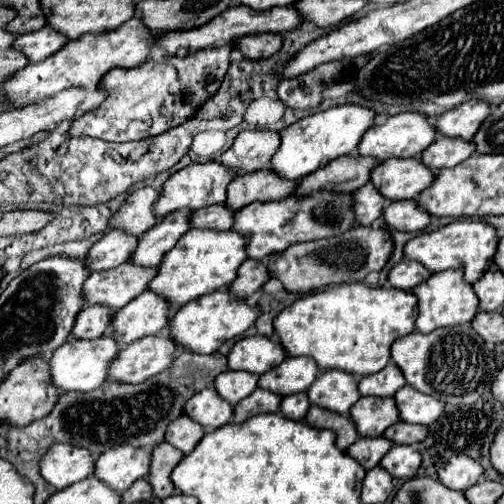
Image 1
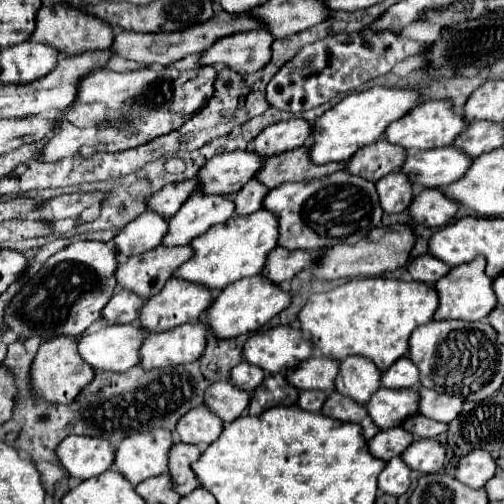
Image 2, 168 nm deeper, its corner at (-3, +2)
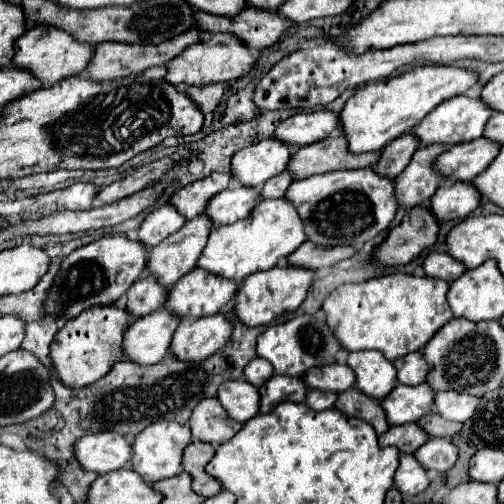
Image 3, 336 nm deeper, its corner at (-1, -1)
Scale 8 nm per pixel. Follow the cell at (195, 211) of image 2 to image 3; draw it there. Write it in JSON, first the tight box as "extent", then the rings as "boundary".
{"extent":[203,178,257,226],"boundary":[[[232,178],[226,190],[215,194],[207,202],[203,216],[207,216],[213,226],[233,224],[233,222],[249,216],[249,212],[255,208],[255,204],[257,204],[257,190],[255,188],[249,190]]]}

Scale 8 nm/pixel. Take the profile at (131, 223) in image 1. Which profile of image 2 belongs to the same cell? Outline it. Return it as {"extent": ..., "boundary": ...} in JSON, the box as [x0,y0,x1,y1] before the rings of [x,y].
{"extent":[149,179,199,219],"boundary":[[[199,179],[169,183],[149,199],[149,209],[159,213],[161,217],[171,219],[179,211],[179,207],[191,197],[191,193],[195,193],[197,189],[199,189]]]}

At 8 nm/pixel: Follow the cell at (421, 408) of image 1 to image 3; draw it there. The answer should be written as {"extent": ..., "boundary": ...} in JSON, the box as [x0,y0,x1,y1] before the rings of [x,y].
{"extent":[435,392,477,422],"boundary":[[[437,392],[435,394],[435,410],[445,420],[465,422],[473,416],[477,406],[477,398],[469,394],[457,394],[457,392]]]}

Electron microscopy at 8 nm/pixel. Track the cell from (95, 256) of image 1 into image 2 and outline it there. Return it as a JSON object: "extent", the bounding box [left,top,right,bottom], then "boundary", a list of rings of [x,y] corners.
{"extent":[113,211,167,259],"boundary":[[[145,211],[135,221],[125,225],[123,231],[119,231],[119,235],[113,239],[113,243],[117,251],[127,259],[131,255],[141,255],[155,249],[167,235],[167,229],[167,219],[155,215],[153,211]]]}

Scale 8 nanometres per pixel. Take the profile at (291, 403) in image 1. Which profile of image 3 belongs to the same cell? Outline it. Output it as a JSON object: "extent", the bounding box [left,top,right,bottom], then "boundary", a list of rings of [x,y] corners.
{"extent":[305,390,337,410],"boundary":[[[309,390],[305,396],[305,404],[313,410],[327,410],[335,404],[337,394],[333,392],[321,392],[321,390]]]}

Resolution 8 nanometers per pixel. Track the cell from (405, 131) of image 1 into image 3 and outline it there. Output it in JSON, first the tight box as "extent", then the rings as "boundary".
{"extent":[413,96,493,146],"boundary":[[[455,96],[445,102],[441,102],[429,116],[425,116],[419,124],[413,126],[413,136],[419,140],[421,146],[429,144],[443,144],[443,146],[453,146],[461,142],[471,142],[483,134],[483,128],[493,112],[483,104],[481,98],[467,98],[467,96]]]}

